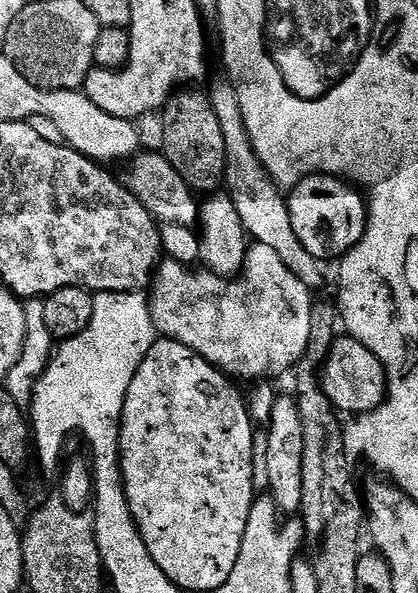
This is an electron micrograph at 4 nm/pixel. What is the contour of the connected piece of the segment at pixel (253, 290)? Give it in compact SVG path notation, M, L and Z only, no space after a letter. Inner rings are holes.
M254 243L247 256L245 284L228 284L212 270L195 271L179 261L165 258L160 261L152 281L151 311L153 327L162 337L178 340L183 346L199 353L204 360L220 368L226 376L257 380L260 376L277 376L285 372L308 350L311 320L315 313L311 290L283 262L275 250L266 244Z

